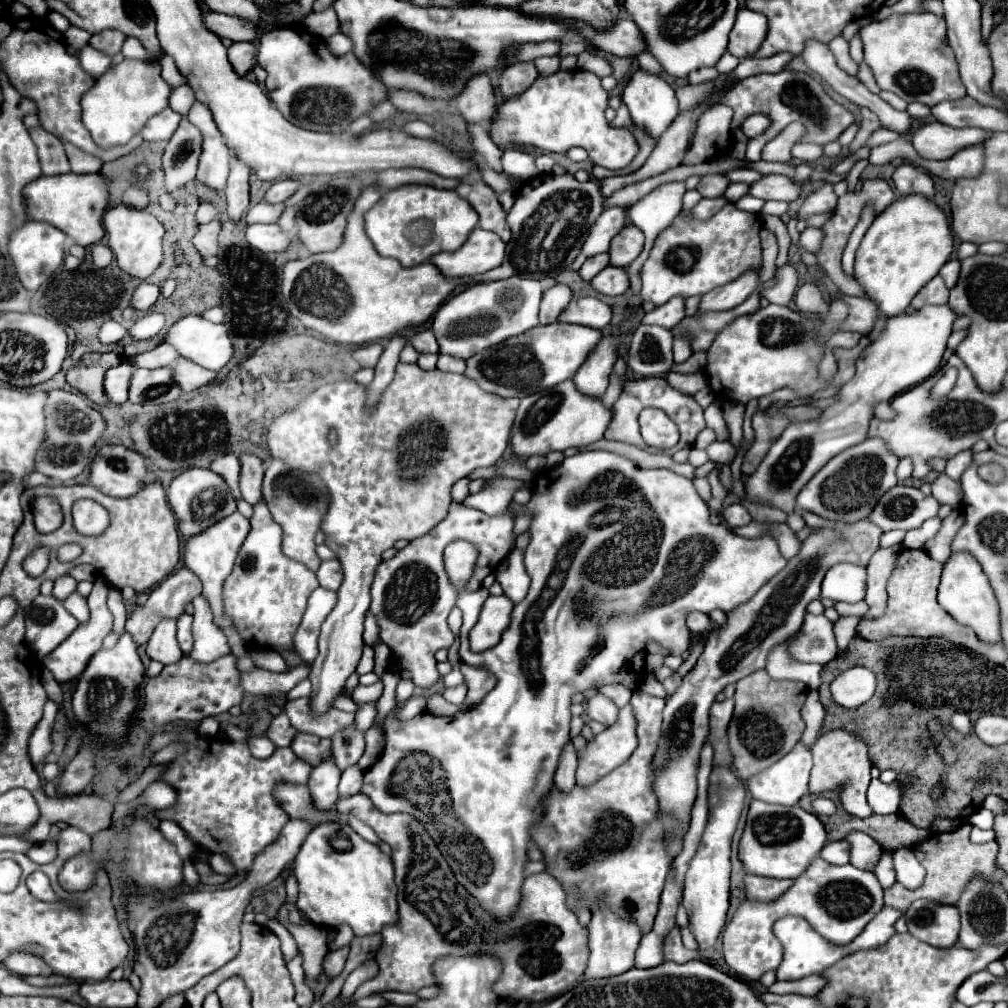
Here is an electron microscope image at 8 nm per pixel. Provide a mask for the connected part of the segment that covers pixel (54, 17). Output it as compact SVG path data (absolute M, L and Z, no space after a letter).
M50 12L48 16L46 16L46 20L52 24L52 28L54 30L58 30L58 32L66 32L68 30L68 20L62 16L62 14L58 14L58 12Z

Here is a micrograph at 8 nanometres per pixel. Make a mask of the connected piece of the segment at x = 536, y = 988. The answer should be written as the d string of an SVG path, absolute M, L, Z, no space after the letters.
M364 794L340 798L336 802L336 810L342 814L352 812L392 848L400 914L398 924L382 930L382 946L376 952L380 972L372 980L364 982L348 1000L348 1004L384 990L418 992L424 986L434 986L436 982L432 976L432 964L436 958L446 954L474 952L490 952L502 960L504 972L494 984L498 996L546 1002L574 988L586 970L588 930L568 908L566 892L554 876L548 872L528 876L522 886L522 902L516 916L502 924L496 922L478 904L478 900L466 892L462 884L458 884L438 846L412 814L384 814L374 808L370 798Z

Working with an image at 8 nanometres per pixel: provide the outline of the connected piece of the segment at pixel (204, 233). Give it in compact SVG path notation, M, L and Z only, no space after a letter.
M214 220L210 224L202 224L198 234L194 236L194 246L202 256L216 256L218 254L218 234L222 230L222 222Z

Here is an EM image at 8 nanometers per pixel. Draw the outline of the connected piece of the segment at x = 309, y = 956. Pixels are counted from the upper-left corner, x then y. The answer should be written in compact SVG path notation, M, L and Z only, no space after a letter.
M283 903L278 912L280 922L292 932L292 936L298 942L300 954L302 954L302 966L304 966L304 974L306 978L318 978L322 976L324 968L322 968L322 960L328 952L328 942L326 942L326 928L318 928L318 926L294 926L287 919L287 913L296 908L295 903Z

